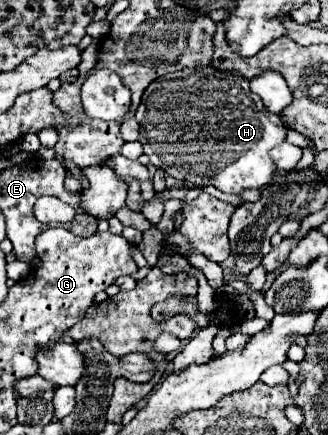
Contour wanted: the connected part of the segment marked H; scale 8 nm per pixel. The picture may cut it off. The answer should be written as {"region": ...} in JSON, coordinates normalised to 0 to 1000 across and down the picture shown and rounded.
{"region":[[[649,152],[564,156],[564,161],[552,161],[552,166],[534,166],[534,170],[509,170],[509,175],[479,179],[473,189],[460,189],[460,193],[448,198],[448,207],[442,207],[442,216],[436,216],[436,230],[430,230],[430,239],[424,239],[418,257],[412,257],[412,271],[418,271],[418,280],[430,285],[430,294],[424,294],[424,326],[430,326],[436,349],[454,359],[454,368],[460,368],[466,382],[497,386],[503,400],[515,400],[515,405],[527,405],[527,409],[540,409],[540,414],[570,414],[570,418],[588,418],[588,423],[601,423],[601,428],[613,428],[613,432],[625,432],[625,428],[655,428],[662,437],[692,441],[692,446],[735,446],[735,441],[753,437],[753,432],[784,432],[784,437],[790,437],[790,432],[826,423],[826,409],[832,409],[832,400],[838,400],[845,386],[838,386],[838,377],[832,377],[832,368],[826,368],[826,359],[820,359],[820,345],[838,340],[845,331],[857,331],[857,326],[869,322],[869,313],[875,313],[875,294],[863,290],[857,271],[808,253],[808,244],[802,244],[802,234],[790,230],[790,221],[777,221],[777,216],[759,207],[759,184],[753,184],[753,179],[698,175],[698,170],[674,166],[674,161],[655,161]]]}

